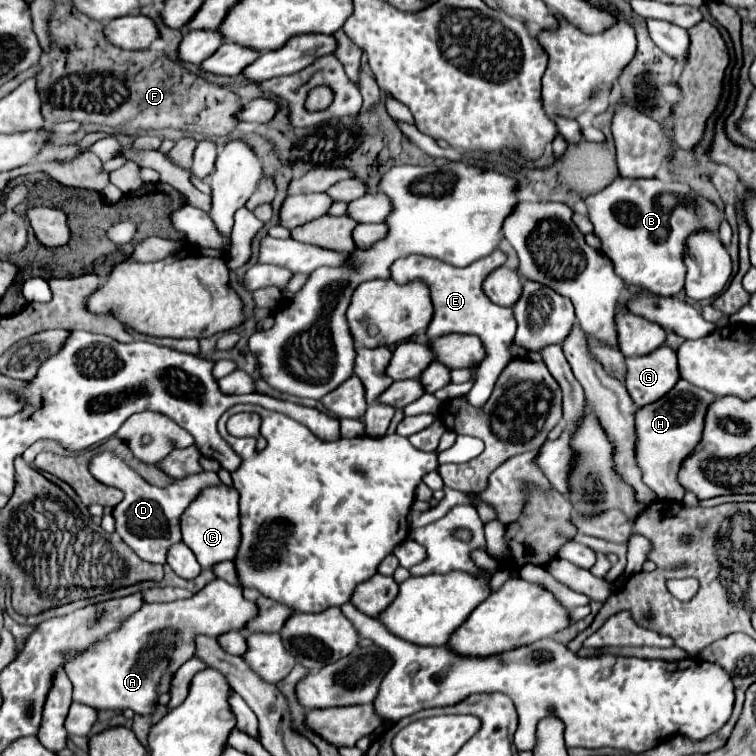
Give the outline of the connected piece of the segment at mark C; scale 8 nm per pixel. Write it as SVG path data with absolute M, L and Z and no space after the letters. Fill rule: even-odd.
M214 484L204 488L192 502L190 508L182 514L182 540L196 554L202 568L212 568L216 562L234 560L240 544L238 530L238 492L226 484Z

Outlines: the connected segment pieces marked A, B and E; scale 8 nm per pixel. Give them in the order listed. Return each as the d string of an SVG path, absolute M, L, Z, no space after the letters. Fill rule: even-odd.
M214 578L210 584L206 584L198 594L194 594L188 600L176 600L166 604L144 604L138 612L134 612L128 620L124 620L122 628L94 644L84 654L72 658L64 668L74 684L74 700L94 706L98 710L110 708L132 708L136 714L150 714L158 696L168 692L172 674L194 656L194 634L206 634L206 636L220 636L230 630L242 630L248 620L256 616L256 604L244 600L242 588L228 584L226 580Z
M616 178L602 192L590 194L586 198L586 206L590 222L594 224L594 234L602 242L602 252L612 260L614 272L624 280L626 286L638 286L656 296L674 296L682 290L686 276L686 266L682 260L682 254L686 250L686 236L700 228L716 232L722 220L722 216L718 216L718 208L712 202L696 198L686 184L680 184L676 180L662 182L656 178Z
M494 250L490 256L476 260L474 264L470 264L466 268L456 268L456 266L450 266L436 258L414 254L414 256L406 256L406 258L398 260L390 268L392 280L396 280L396 284L410 284L414 280L420 280L428 286L430 298L434 304L434 316L426 328L428 340L444 336L444 334L452 334L452 332L474 334L482 340L482 346L486 348L486 360L482 360L482 368L478 368L478 378L476 378L474 388L466 394L466 400L474 408L482 408L482 404L486 404L486 400L492 394L498 374L512 358L508 352L508 346L512 344L514 332L516 332L516 320L514 320L512 308L504 308L504 306L498 306L498 304L486 300L486 296L482 294L482 288L480 288L486 274L492 272L494 268L502 266L504 262L506 262L506 254L502 250Z

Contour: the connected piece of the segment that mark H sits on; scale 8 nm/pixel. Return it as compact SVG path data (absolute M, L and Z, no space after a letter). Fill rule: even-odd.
M678 380L678 384L654 404L646 404L646 408L636 408L634 430L636 430L636 464L642 472L644 484L656 492L660 500L680 502L684 496L682 486L676 480L676 472L682 460L692 452L692 448L700 440L704 414L710 402L716 396L688 384L686 380Z

